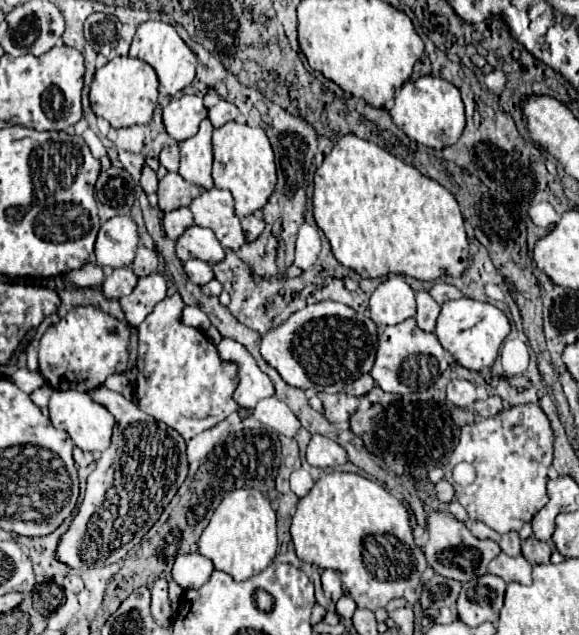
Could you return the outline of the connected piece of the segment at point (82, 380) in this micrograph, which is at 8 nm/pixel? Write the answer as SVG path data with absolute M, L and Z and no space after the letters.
M78 306L72 312L68 312L58 324L50 326L46 334L40 338L40 374L44 376L46 384L54 390L78 390L78 392L90 392L98 386L104 384L104 380L112 374L122 374L126 372L126 362L128 362L128 326L122 324L120 320L112 318L110 314L102 312L96 306Z

